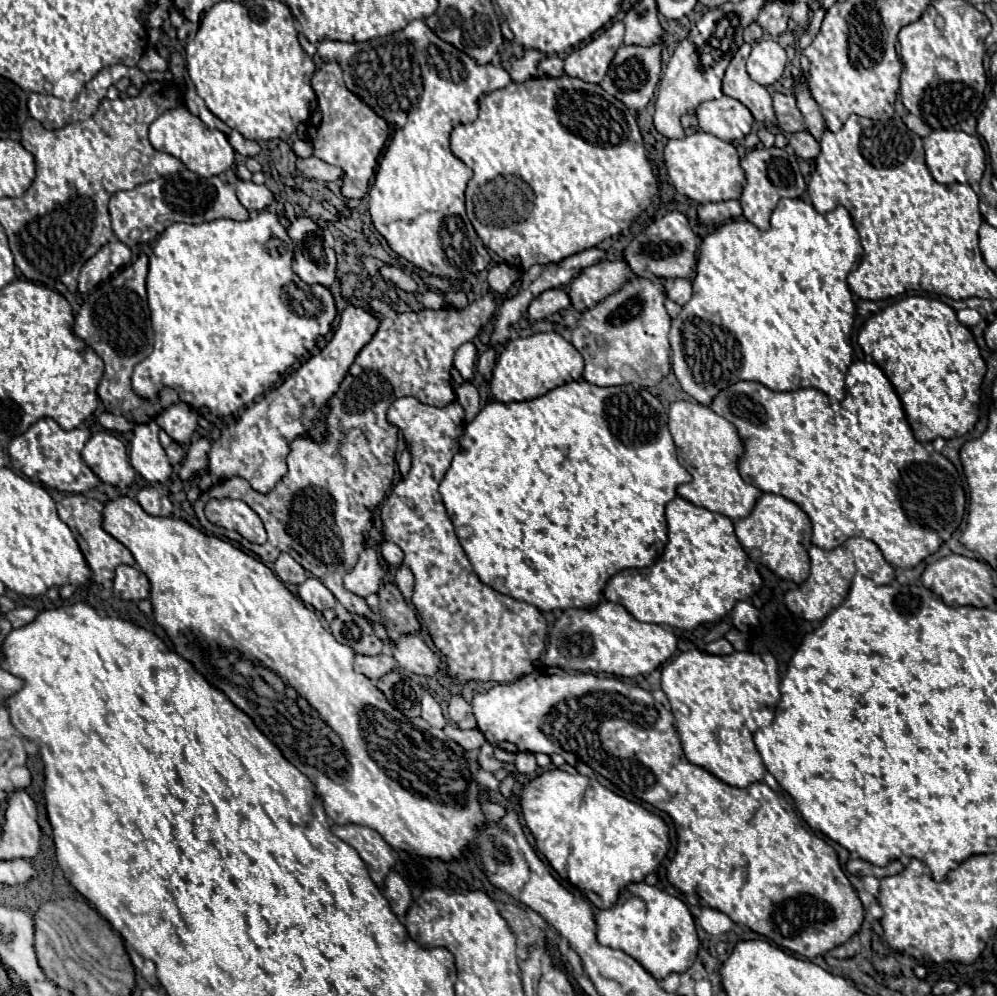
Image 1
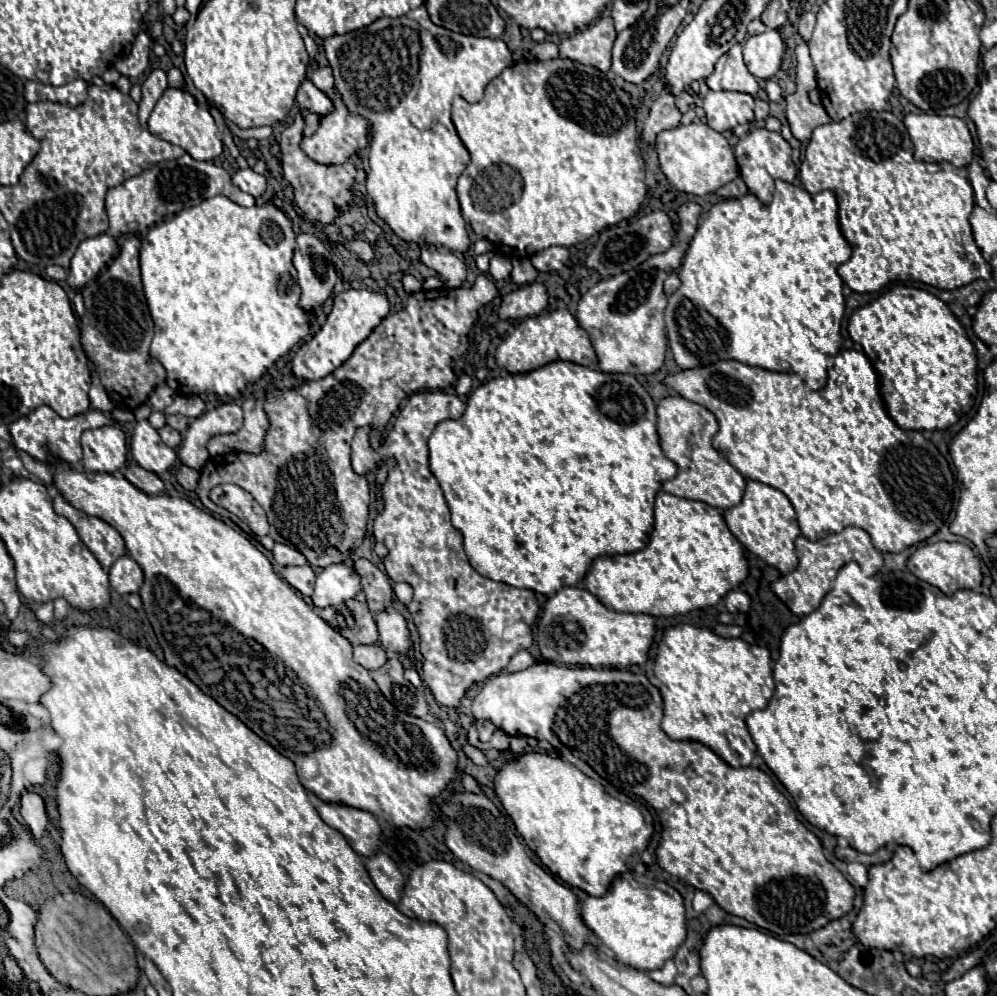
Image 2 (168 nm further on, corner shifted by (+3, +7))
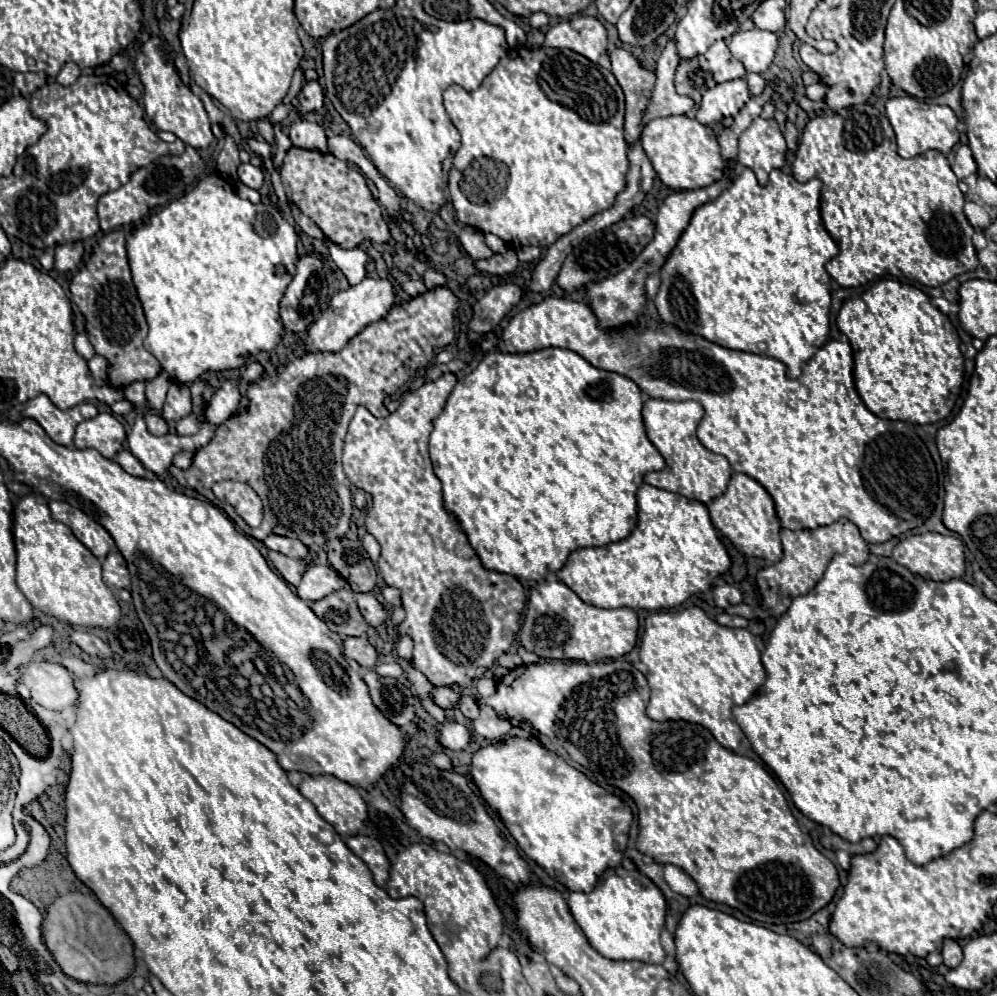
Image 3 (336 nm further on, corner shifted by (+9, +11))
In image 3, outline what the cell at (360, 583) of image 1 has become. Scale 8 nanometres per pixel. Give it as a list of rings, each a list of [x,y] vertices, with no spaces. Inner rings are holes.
[[[328,564],[326,566],[310,566],[302,574],[296,594],[304,602],[314,602],[314,600],[326,598],[328,594],[332,594],[334,590],[338,590],[342,586],[344,586],[344,578],[340,578],[340,574],[336,574],[336,570],[332,570]]]

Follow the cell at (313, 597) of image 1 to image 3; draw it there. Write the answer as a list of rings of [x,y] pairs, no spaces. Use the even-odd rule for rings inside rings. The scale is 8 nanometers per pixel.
[[[270,550],[268,552],[268,560],[274,564],[274,568],[284,576],[284,580],[292,586],[298,586],[300,584],[300,578],[304,574],[304,564],[300,560],[294,560],[294,558],[288,558],[280,552],[274,552]]]

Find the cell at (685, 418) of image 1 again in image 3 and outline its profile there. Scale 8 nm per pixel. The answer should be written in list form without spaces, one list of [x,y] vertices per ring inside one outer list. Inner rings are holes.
[[[650,398],[644,402],[642,418],[644,418],[646,434],[666,460],[664,472],[660,470],[660,474],[656,476],[644,476],[644,482],[708,504],[712,498],[718,498],[726,490],[732,468],[724,456],[714,454],[700,444],[696,436],[696,426],[702,420],[702,416],[704,416],[704,408],[694,400],[668,402],[668,400]]]

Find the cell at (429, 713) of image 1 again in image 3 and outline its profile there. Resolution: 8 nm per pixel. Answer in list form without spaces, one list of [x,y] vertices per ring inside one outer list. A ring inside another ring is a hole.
[[[390,662],[390,664],[378,664],[376,668],[372,668],[376,674],[380,674],[380,676],[390,676],[390,678],[398,678],[400,674],[402,674],[402,668],[400,668],[400,664],[396,664],[396,662]]]

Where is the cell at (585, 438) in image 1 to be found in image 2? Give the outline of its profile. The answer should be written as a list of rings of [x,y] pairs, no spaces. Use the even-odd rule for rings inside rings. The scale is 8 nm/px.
[[[562,360],[550,362],[528,374],[508,374],[492,378],[490,382],[476,388],[466,402],[466,412],[458,420],[440,422],[428,440],[430,470],[444,490],[444,498],[452,514],[452,524],[464,536],[464,550],[470,558],[472,568],[490,580],[552,596],[564,586],[580,584],[598,556],[634,554],[644,550],[654,530],[654,498],[660,492],[662,484],[678,474],[678,466],[668,460],[660,448],[656,420],[656,404],[634,376],[602,374],[600,370]]]

